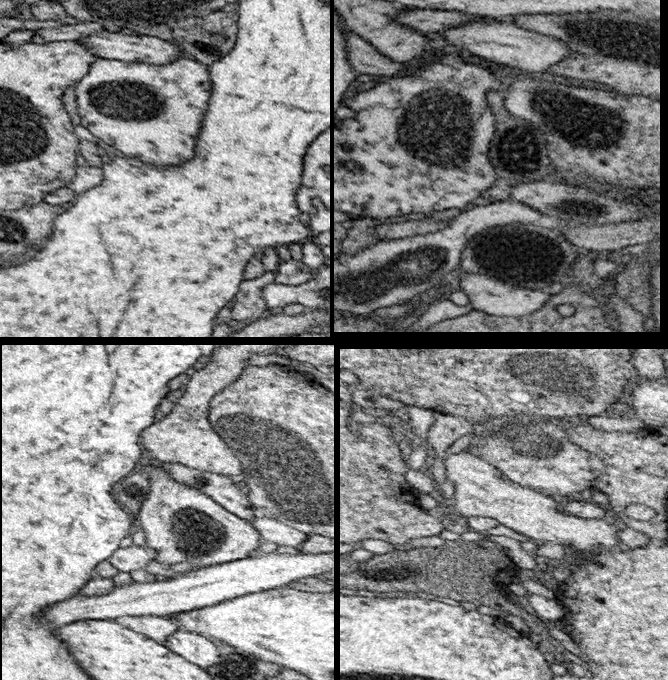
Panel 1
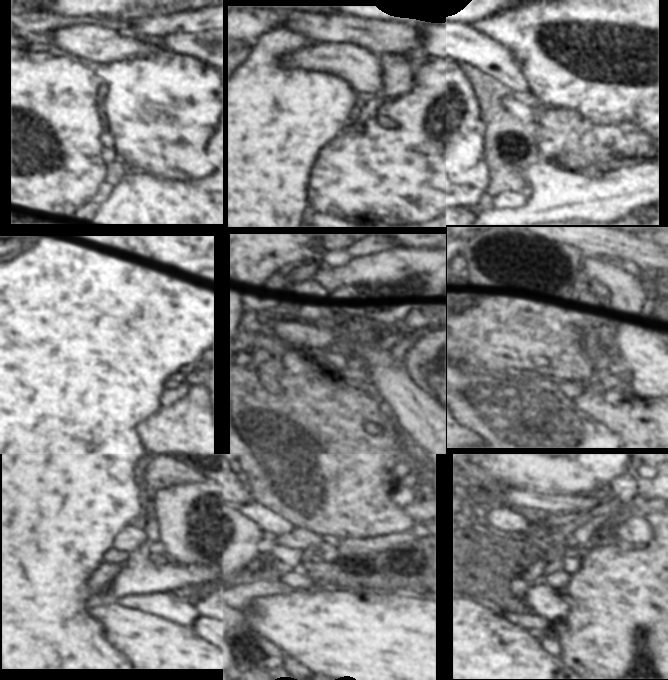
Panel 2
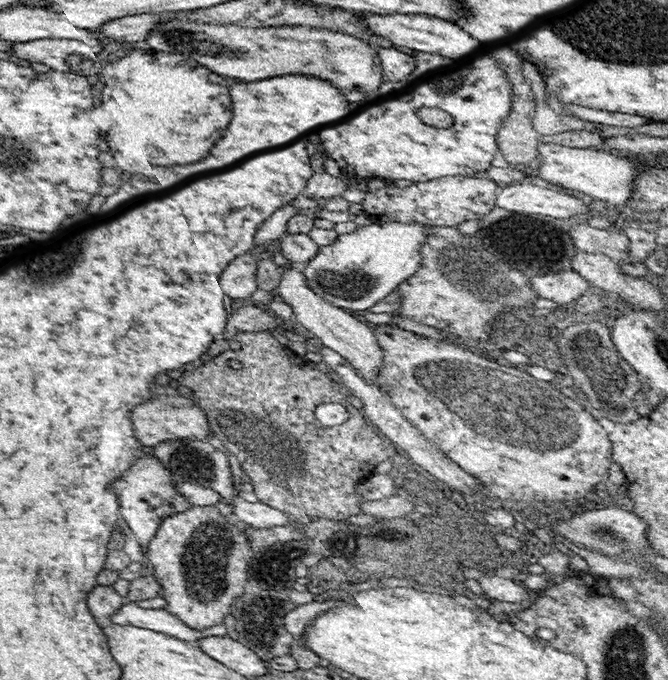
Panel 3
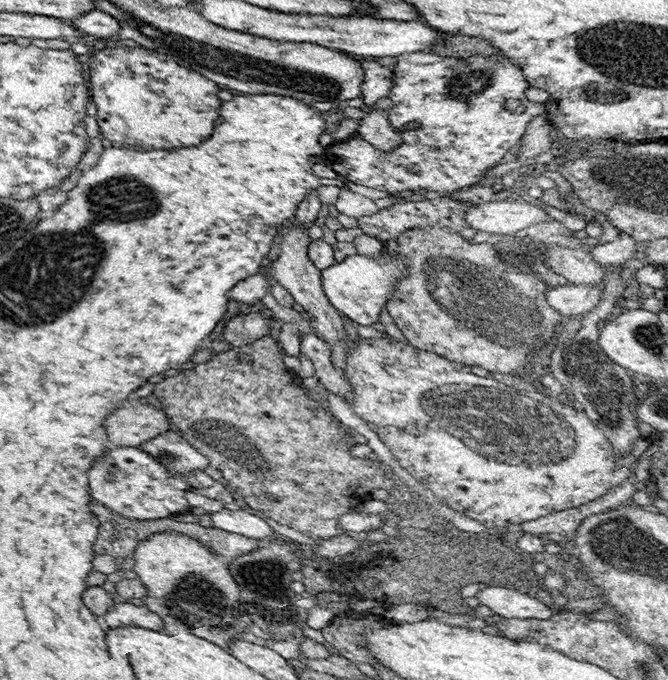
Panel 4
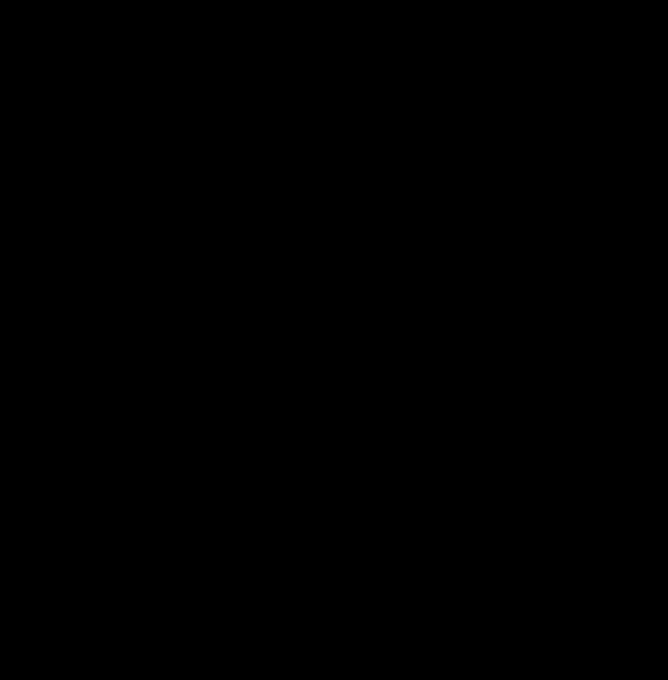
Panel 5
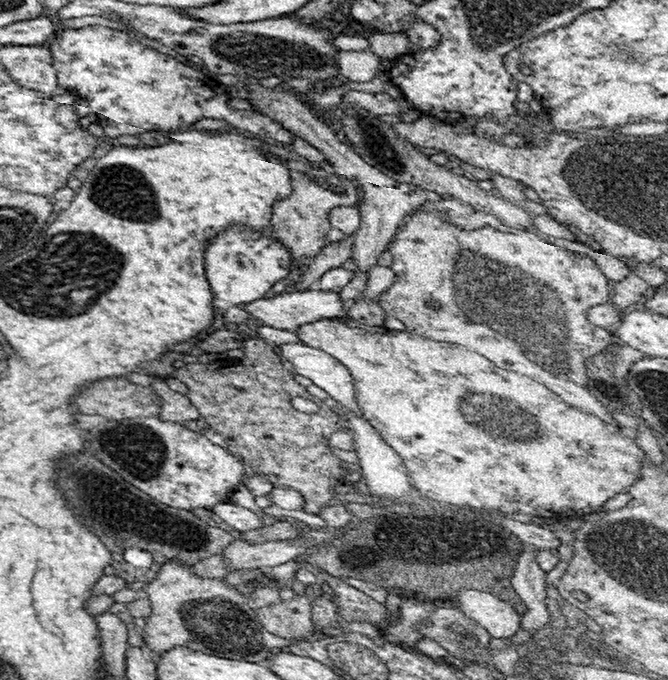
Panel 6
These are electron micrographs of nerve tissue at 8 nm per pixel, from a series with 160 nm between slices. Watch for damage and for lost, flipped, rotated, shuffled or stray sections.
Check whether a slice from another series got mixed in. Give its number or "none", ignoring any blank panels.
none

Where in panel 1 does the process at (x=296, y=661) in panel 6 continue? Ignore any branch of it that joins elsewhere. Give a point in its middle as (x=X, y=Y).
(x=193, y=647)

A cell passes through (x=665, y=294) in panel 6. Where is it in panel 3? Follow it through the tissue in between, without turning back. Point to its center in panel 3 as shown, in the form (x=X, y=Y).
(x=564, y=287)

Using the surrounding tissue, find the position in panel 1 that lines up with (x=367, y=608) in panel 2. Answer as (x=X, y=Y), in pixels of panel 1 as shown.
(x=381, y=610)

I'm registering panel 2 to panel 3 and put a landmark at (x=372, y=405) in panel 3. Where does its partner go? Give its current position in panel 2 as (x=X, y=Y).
(x=398, y=429)

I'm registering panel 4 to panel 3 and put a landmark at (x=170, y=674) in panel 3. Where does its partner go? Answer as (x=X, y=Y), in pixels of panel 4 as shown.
(x=179, y=665)

